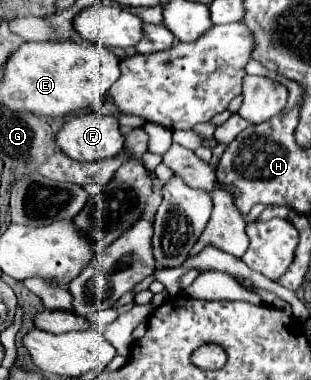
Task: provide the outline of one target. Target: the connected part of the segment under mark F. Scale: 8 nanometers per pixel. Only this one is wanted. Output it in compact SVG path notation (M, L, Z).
M85 111L80 115L67 118L64 126L56 134L58 148L72 156L74 160L106 160L120 154L124 146L124 136L120 134L118 120L114 116L103 116L95 111Z

